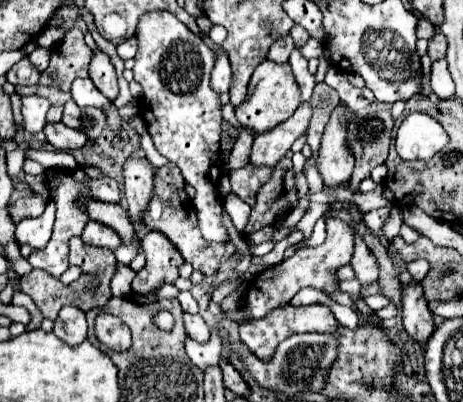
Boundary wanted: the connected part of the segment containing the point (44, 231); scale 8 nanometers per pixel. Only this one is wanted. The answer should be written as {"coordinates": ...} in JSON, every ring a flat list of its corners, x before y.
{"coordinates":[[50,202,42,216,20,220,16,226,18,244,30,244,32,248,44,248,52,236,54,224,54,204]]}

